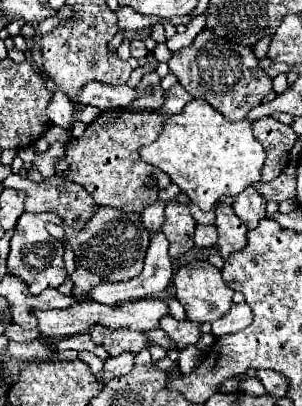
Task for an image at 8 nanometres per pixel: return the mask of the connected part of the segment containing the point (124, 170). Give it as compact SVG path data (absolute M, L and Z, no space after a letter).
M112 109L94 119L82 137L74 137L66 143L66 155L56 161L56 175L64 175L80 183L88 193L94 193L94 203L100 207L116 207L120 211L142 213L148 205L158 201L158 193L172 181L164 171L152 167L140 159L138 149L144 143L152 143L164 129L168 115L160 111L130 111Z

